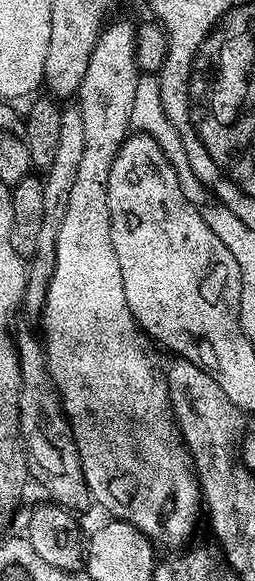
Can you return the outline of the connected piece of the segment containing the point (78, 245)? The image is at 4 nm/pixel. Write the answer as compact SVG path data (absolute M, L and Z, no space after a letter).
M117 20L114 24L106 23L91 50L89 61L87 62L87 72L83 74L83 82L79 86L75 97L75 107L81 112L83 120L83 154L79 158L79 168L75 174L75 182L71 185L71 198L67 198L67 214L59 221L57 226L55 264L47 286L45 309L39 313L39 320L41 320L42 329L40 328L40 331L43 333L44 350L50 378L61 396L61 404L65 411L65 417L69 421L69 428L78 450L79 462L82 464L83 478L89 489L92 503L94 505L97 503L99 507L106 508L110 512L108 515L112 519L122 520L131 526L135 526L158 549L175 548L173 550L177 550L190 543L190 541L188 542L189 535L197 528L197 515L202 515L201 486L197 483L197 474L193 470L193 459L189 457L189 451L185 449L185 442L181 438L181 431L177 428L176 420L173 419L173 405L169 403L169 387L165 381L162 365L157 365L157 360L153 357L154 345L149 337L145 335L145 331L141 329L137 319L131 314L131 306L127 306L127 294L123 294L123 274L119 274L119 258L115 254L115 246L111 242L111 226L109 225L107 178L111 172L111 162L115 162L115 154L121 149L122 142L131 132L129 114L138 75L137 24L129 20Z

